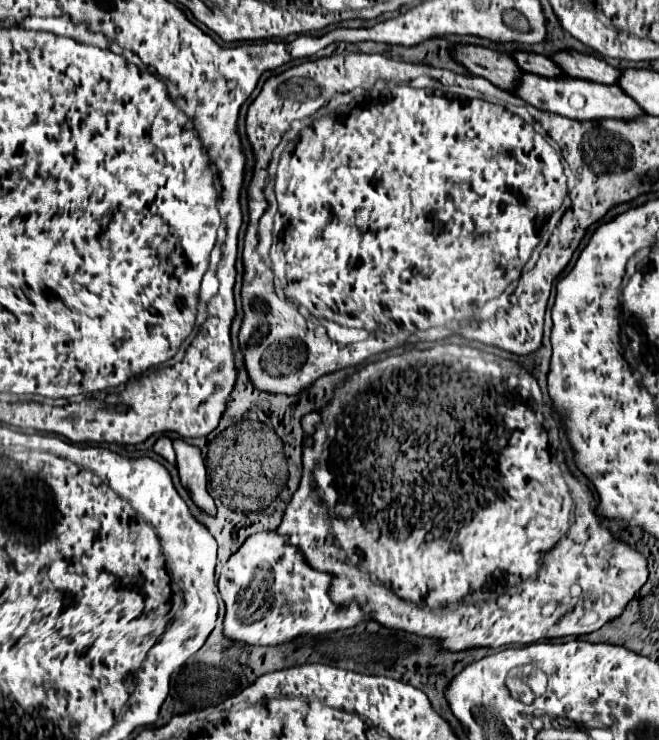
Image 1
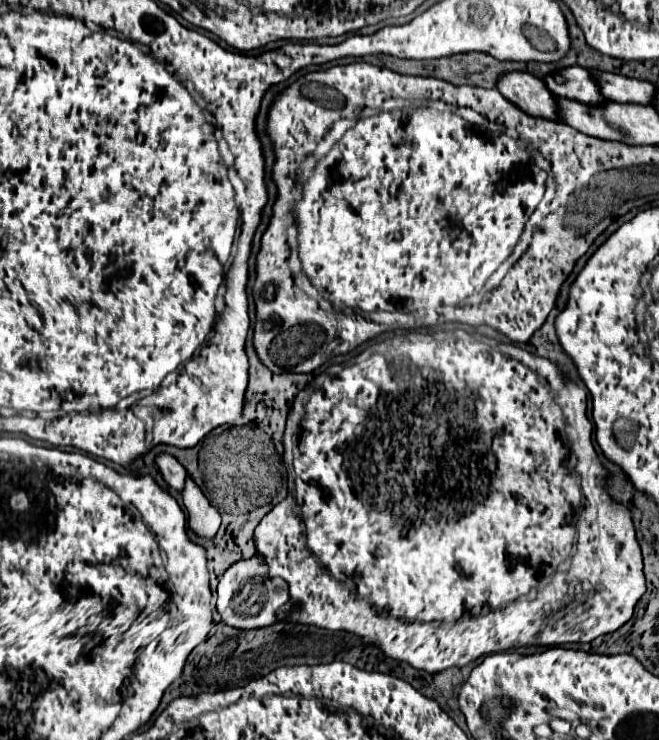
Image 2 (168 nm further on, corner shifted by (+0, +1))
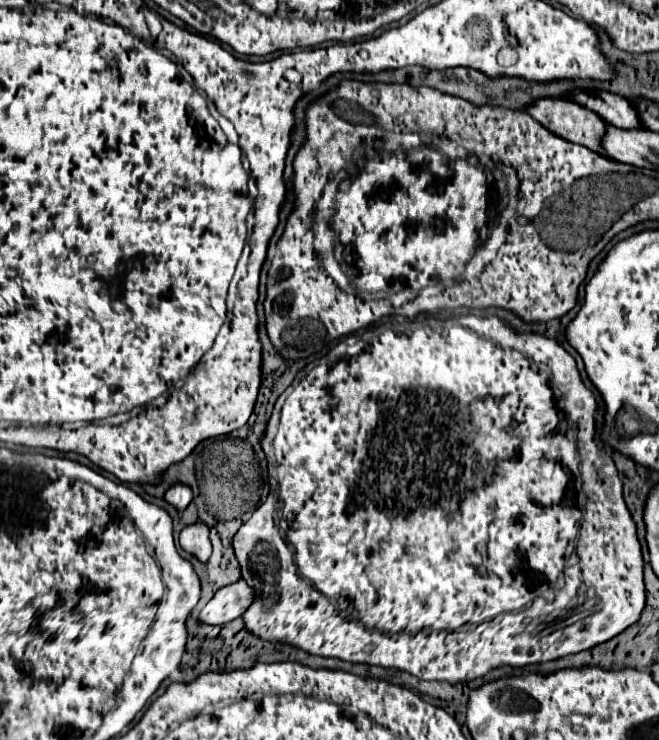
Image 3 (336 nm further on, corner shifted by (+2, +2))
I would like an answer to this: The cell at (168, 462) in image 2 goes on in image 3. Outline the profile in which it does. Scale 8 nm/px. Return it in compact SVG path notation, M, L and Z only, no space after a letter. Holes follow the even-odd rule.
M175 484L175 486L173 486L171 490L167 490L167 494L165 494L165 500L167 500L171 506L175 506L179 512L183 512L183 510L189 506L191 498L193 498L193 494L189 492L189 486L181 486L181 484Z

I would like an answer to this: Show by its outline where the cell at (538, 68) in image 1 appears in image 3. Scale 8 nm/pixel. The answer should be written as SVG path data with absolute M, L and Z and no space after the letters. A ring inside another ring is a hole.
M575 92L573 98L579 104L587 106L589 110L601 114L601 118L605 118L605 122L611 126L625 128L625 130L643 128L637 110L629 102L625 102L625 98L621 98L617 94L601 92L599 96L587 96L585 92Z

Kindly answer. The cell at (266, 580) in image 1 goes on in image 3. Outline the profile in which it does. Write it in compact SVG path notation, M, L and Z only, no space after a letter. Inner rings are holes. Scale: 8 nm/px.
M239 580L217 590L217 594L197 614L197 620L201 624L225 624L229 620L241 618L241 614L249 608L249 602L253 602L253 590Z

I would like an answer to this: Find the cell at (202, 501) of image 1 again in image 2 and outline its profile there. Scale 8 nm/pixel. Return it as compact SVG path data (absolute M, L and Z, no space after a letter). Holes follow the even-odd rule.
M187 475L185 479L185 487L183 487L183 503L185 509L189 513L187 521L189 527L201 535L201 537L213 537L221 525L221 515L219 511L207 501L207 497L201 493L201 489L195 485L195 481L191 479L191 475Z

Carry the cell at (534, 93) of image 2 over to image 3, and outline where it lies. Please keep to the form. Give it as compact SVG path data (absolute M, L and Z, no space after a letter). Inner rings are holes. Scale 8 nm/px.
M543 98L541 102L537 102L537 106L533 106L533 110L527 112L555 136L609 158L601 146L601 138L607 132L607 124L599 114L579 104L553 98Z

